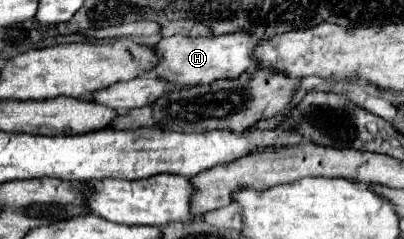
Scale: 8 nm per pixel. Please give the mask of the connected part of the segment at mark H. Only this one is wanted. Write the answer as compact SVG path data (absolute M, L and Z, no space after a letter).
M238 30L234 34L210 36L210 38L188 38L188 36L162 38L156 44L156 50L160 54L160 66L154 70L154 74L180 86L210 84L216 80L236 80L246 70L258 68L258 60L254 60L252 56L254 48L256 40L248 30Z

